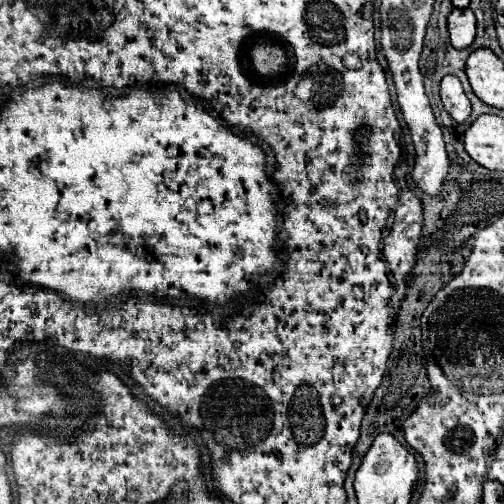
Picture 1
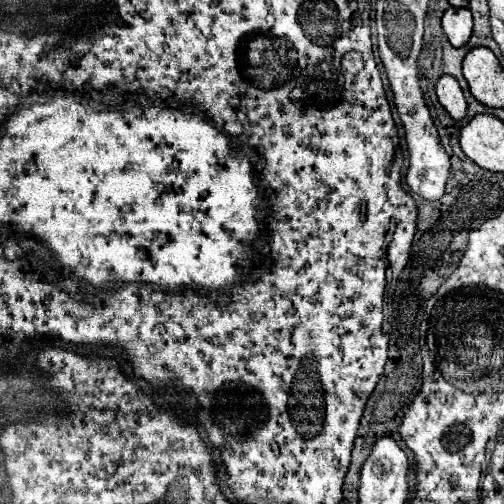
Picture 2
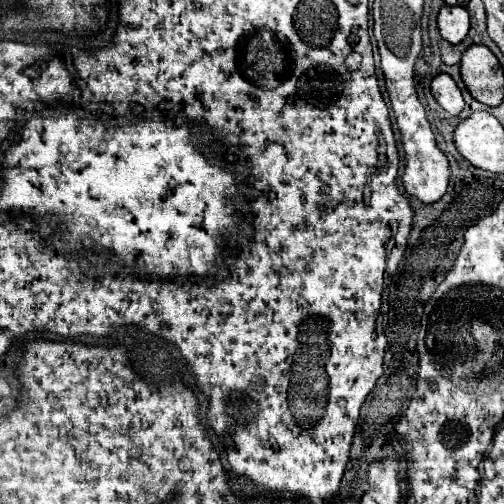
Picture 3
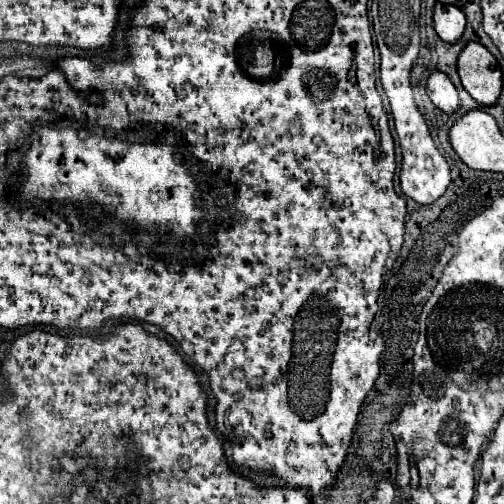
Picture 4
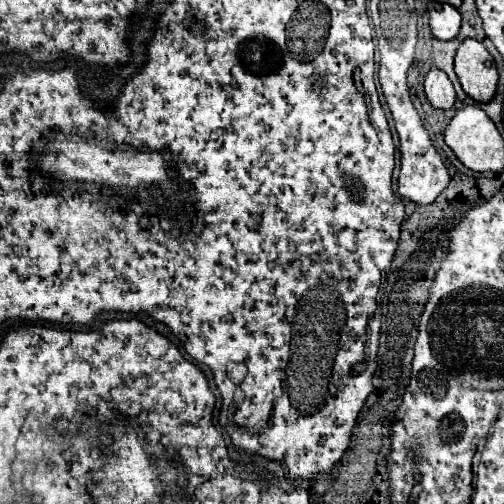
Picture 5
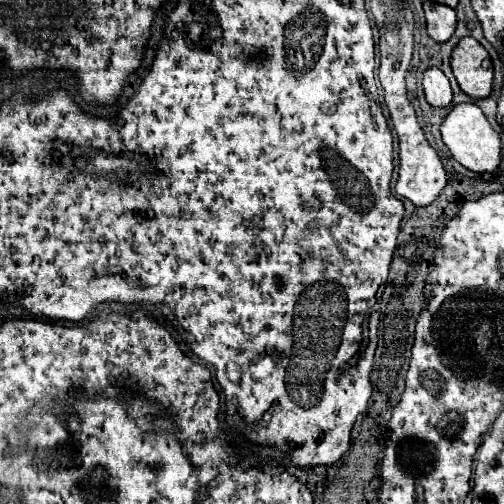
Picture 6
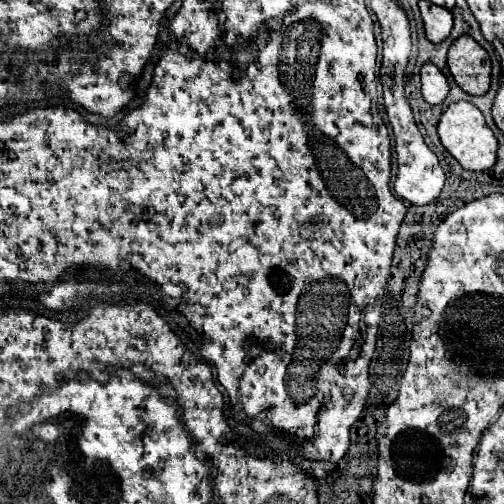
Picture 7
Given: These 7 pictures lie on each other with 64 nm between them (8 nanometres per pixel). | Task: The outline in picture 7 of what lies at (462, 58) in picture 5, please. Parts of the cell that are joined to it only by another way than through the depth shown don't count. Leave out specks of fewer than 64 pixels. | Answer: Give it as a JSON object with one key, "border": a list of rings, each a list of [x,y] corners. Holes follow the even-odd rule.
{"border":[[[460,36],[448,50],[448,68],[456,84],[472,94],[482,96],[490,88],[490,58],[486,50],[470,36]]]}

